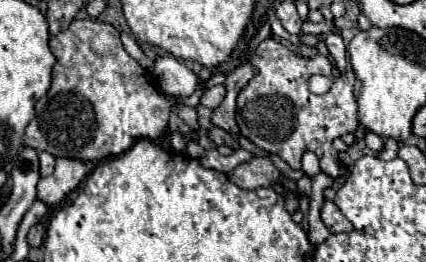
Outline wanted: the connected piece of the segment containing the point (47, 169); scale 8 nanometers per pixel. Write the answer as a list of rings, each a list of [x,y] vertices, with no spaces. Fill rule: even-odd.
[[[41,151],[39,161],[41,161],[41,177],[51,175],[53,169],[55,169],[55,157],[51,153],[47,153],[47,151]]]

